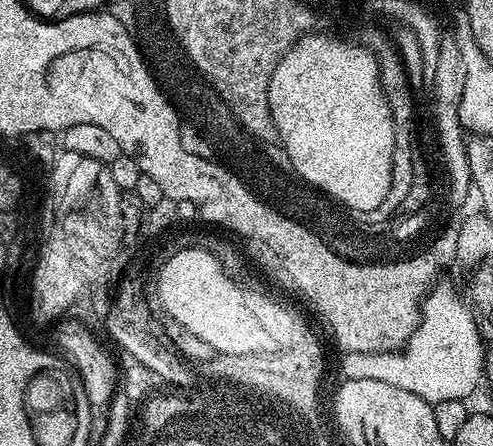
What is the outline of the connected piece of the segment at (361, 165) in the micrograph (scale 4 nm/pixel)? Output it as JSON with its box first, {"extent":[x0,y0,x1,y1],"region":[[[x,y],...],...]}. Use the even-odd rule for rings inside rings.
{"extent":[269,32,393,216],"region":[[[329,32],[307,34],[295,43],[279,60],[275,72],[271,76],[269,94],[273,98],[273,114],[277,114],[277,126],[281,126],[281,134],[285,134],[285,146],[289,146],[289,154],[293,154],[293,162],[297,162],[297,170],[305,174],[305,178],[313,178],[316,182],[322,182],[327,188],[334,189],[335,193],[344,198],[344,203],[351,204],[353,212],[362,210],[365,216],[372,215],[379,204],[383,204],[383,196],[387,196],[387,188],[391,188],[391,164],[393,163],[393,121],[389,111],[389,102],[385,99],[383,80],[377,71],[377,62],[364,45],[348,46],[340,42]]]}

